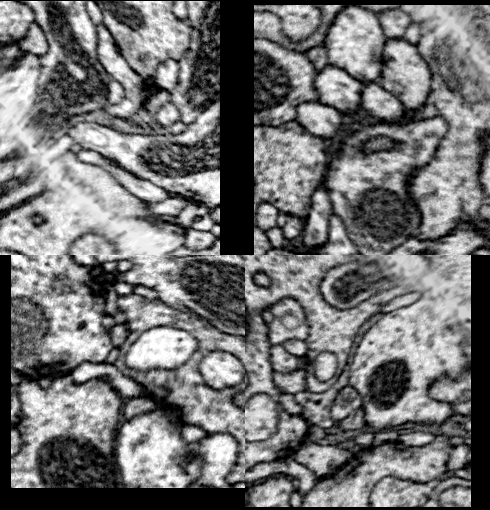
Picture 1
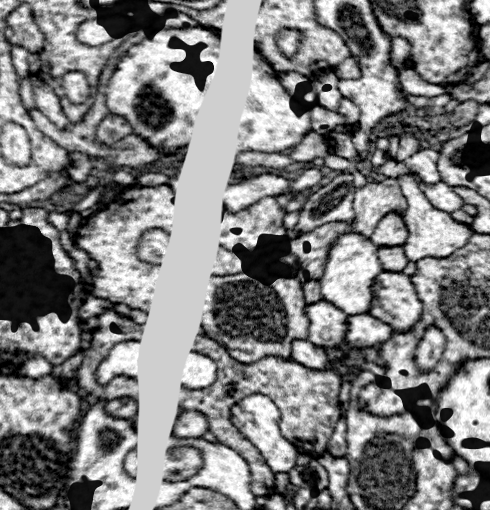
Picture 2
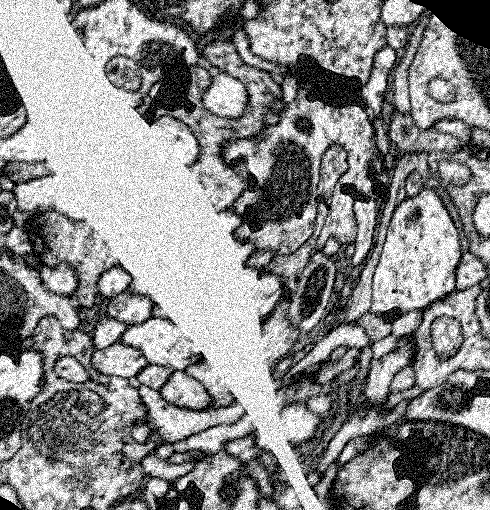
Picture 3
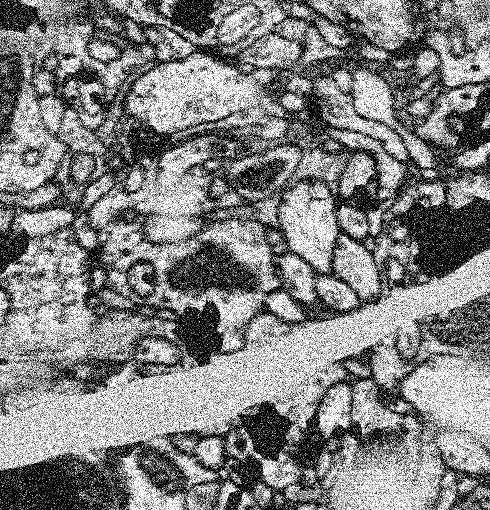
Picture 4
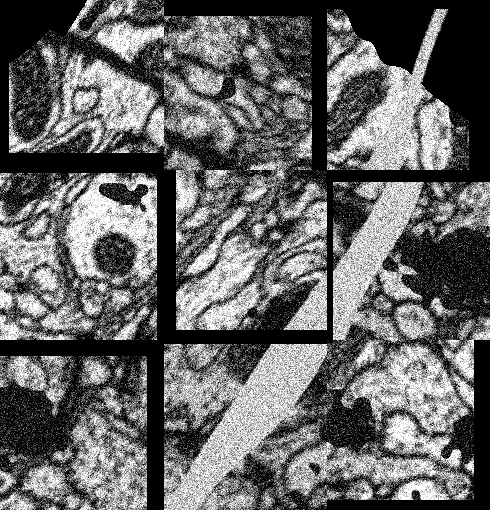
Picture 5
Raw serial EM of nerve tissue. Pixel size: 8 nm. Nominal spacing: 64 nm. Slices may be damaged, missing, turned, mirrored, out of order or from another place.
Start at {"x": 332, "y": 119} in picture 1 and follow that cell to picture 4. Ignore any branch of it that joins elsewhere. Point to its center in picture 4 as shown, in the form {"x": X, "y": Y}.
{"x": 281, "y": 304}

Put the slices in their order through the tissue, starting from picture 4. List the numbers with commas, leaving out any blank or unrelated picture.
4, 3, 2, 5, 1

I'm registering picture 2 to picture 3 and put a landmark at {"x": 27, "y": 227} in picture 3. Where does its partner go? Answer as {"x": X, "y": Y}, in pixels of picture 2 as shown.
{"x": 310, "y": 450}

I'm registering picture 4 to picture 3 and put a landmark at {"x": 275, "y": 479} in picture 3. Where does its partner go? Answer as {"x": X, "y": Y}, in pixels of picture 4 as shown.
{"x": 411, "y": 88}

